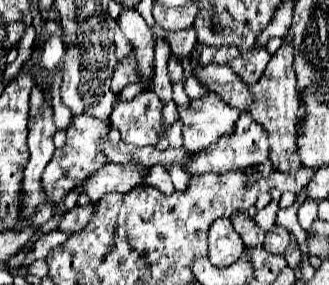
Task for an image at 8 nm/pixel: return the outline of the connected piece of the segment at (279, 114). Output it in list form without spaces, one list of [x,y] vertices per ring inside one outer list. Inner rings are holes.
[[[288,41],[282,43],[278,53],[270,59],[268,69],[260,77],[256,85],[252,85],[252,105],[246,109],[252,113],[252,119],[260,123],[270,135],[270,161],[276,171],[296,173],[302,163],[300,155],[296,153],[296,111],[298,111],[298,93],[296,93],[296,77],[292,73],[292,45]]]

